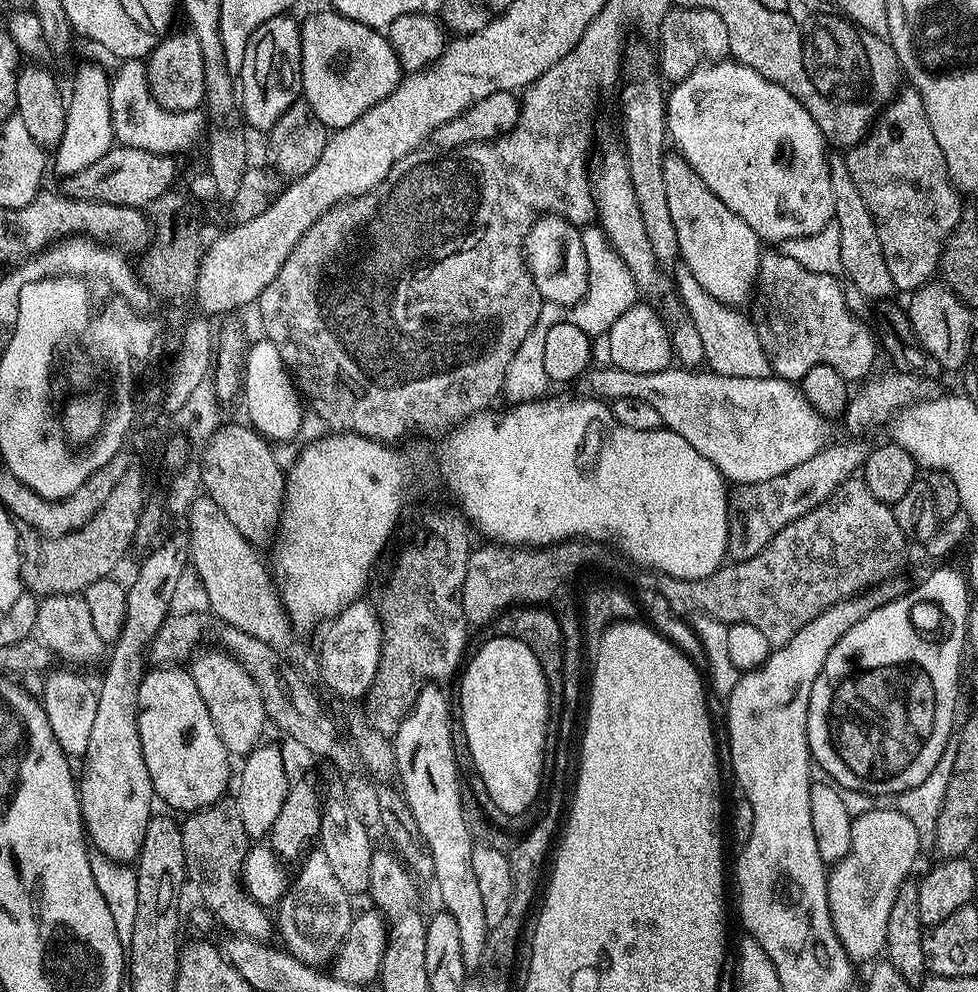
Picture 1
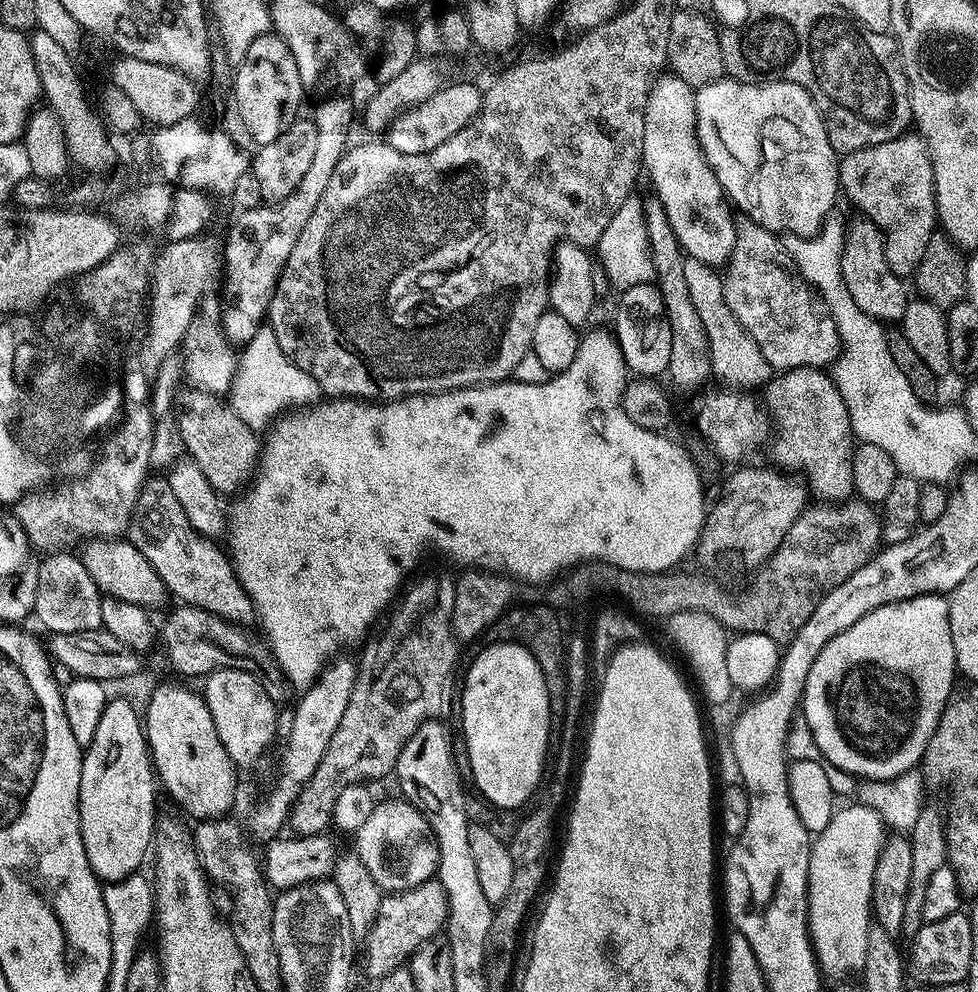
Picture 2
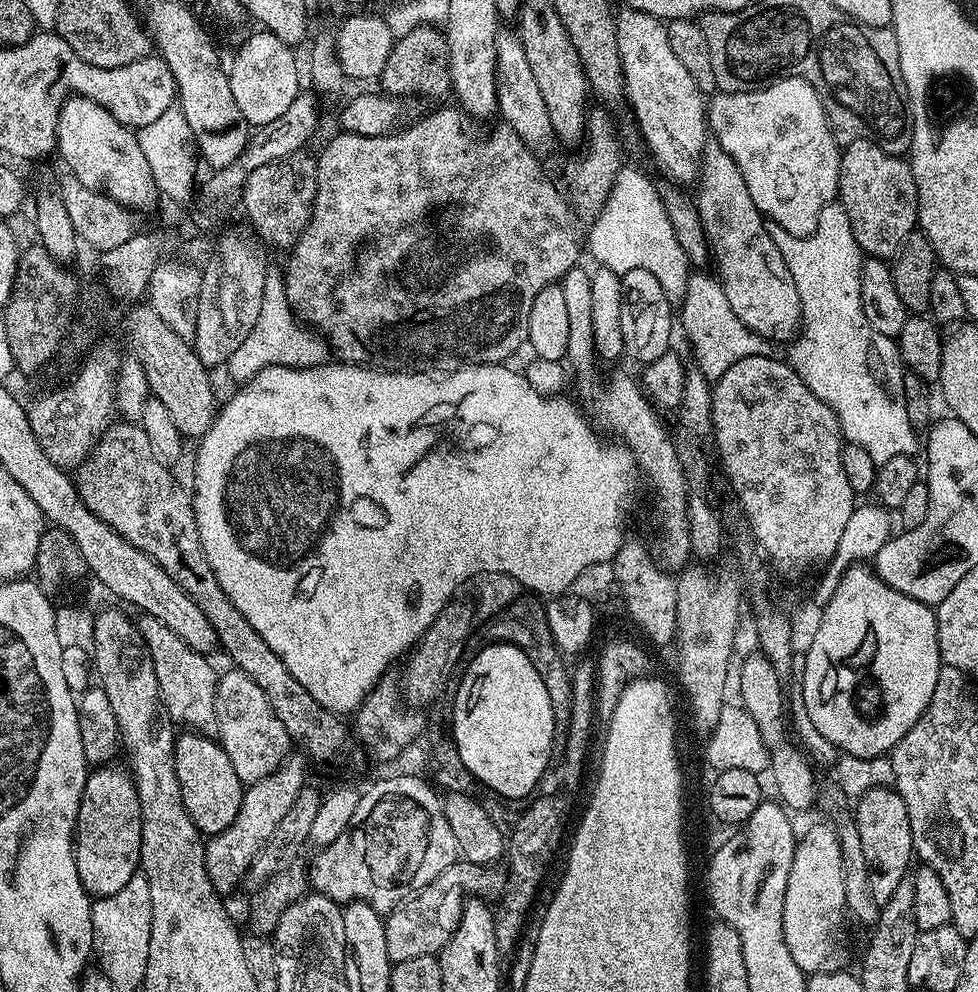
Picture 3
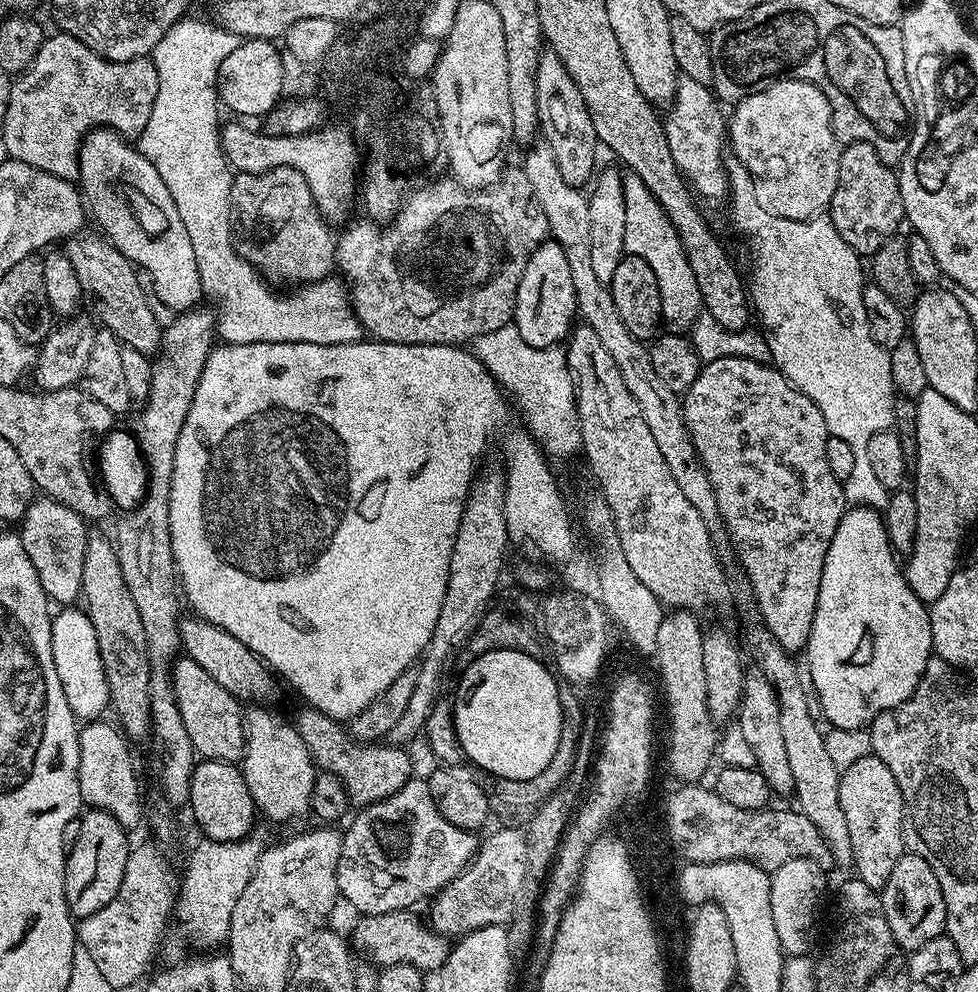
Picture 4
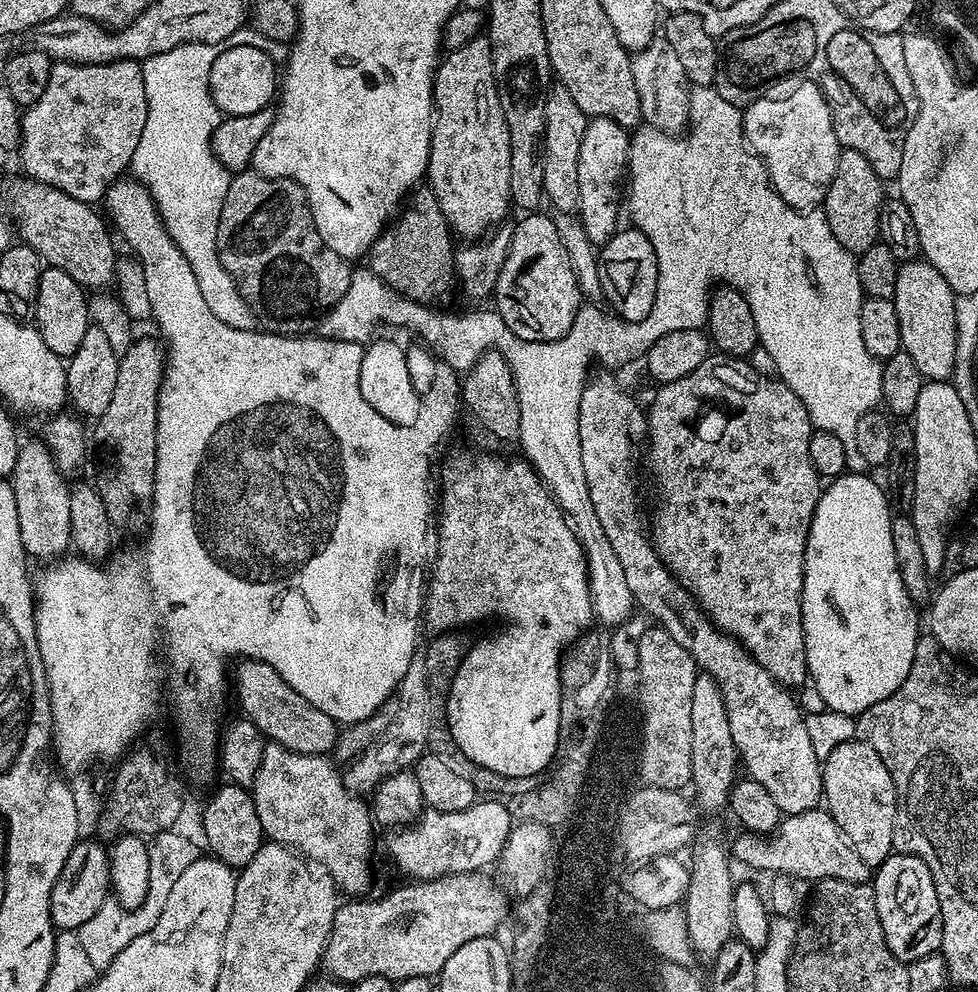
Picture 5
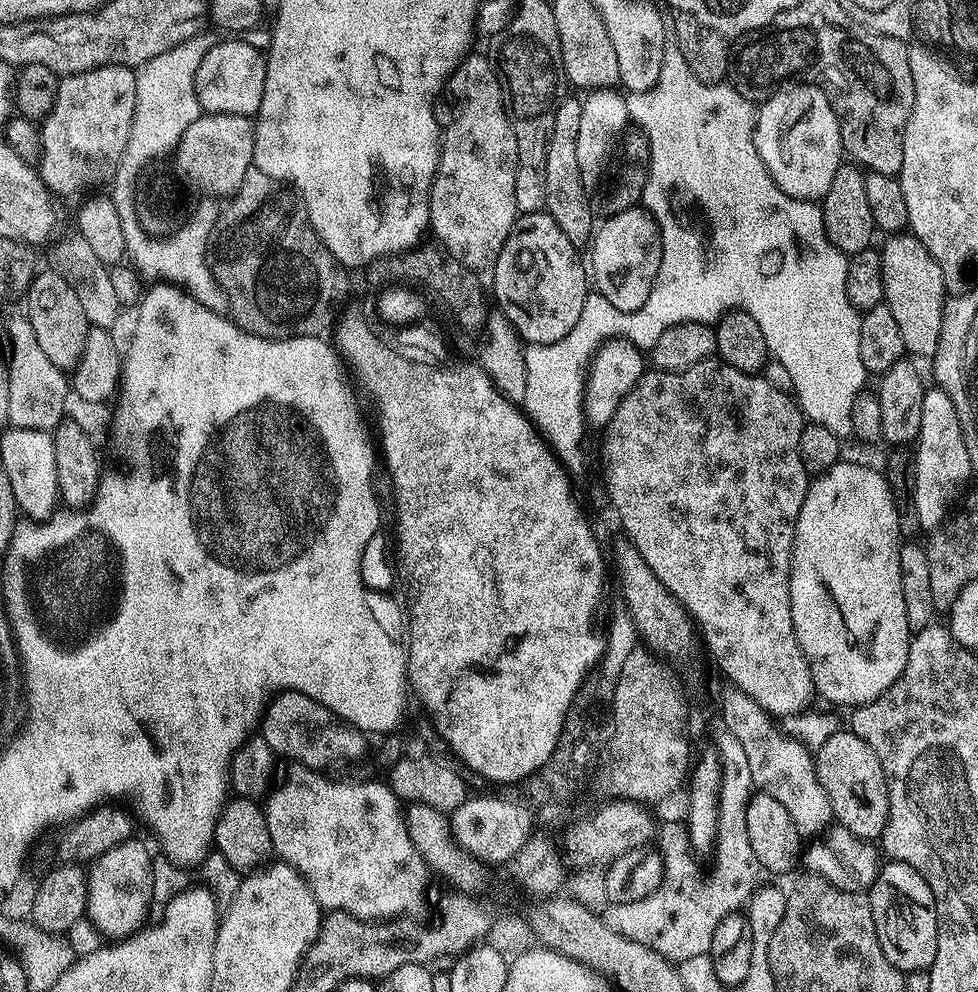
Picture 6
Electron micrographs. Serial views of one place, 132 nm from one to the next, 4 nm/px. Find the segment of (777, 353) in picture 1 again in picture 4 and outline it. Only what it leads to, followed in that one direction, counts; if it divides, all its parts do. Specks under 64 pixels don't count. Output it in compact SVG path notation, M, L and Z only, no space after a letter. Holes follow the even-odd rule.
M680 76L676 82L676 95L667 109L668 116L663 117L666 142L670 146L670 154L674 154L674 162L684 173L689 185L708 200L720 200L723 196L725 199L730 192L729 173L720 169L720 155L723 154L724 148L726 152L726 116L725 113L724 116L720 113L719 107L721 108L721 105L709 85L694 82L694 78Z

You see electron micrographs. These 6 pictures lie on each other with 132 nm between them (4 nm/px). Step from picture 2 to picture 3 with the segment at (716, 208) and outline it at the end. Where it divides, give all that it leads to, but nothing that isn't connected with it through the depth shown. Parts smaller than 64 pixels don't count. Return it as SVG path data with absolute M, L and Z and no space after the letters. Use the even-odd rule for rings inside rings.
M620 10L615 13L616 33L618 34L618 54L622 58L624 71L624 94L627 103L632 103L632 112L636 115L636 122L640 132L648 142L648 148L656 159L656 164L668 175L669 181L680 186L695 185L700 174L700 165L709 139L706 121L706 96L705 93L694 86L694 78L682 66L674 50L670 50L670 38L665 21L645 12L633 10Z

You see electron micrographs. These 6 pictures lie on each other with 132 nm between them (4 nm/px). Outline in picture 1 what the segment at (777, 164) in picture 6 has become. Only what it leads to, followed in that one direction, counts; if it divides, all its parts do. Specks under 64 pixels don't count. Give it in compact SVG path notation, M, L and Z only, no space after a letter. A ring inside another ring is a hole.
M731 58L714 64L706 64L703 68L696 68L694 74L690 74L686 79L679 81L673 88L676 89L673 92L671 89L667 93L666 107L668 110L668 134L671 143L676 143L675 151L684 157L687 164L694 170L694 174L702 182L706 182L706 186L710 186L710 190L714 190L717 197L722 198L722 202L726 206L730 206L730 210L734 210L734 214L738 214L738 218L742 218L742 222L746 222L746 226L750 226L750 230L754 230L754 234L760 236L761 241L779 242L790 238L802 238L810 234L818 234L818 230L822 230L826 225L833 223L834 190L830 190L829 153L824 152L826 141L818 130L814 118L810 118L810 114L800 105L800 101L794 99L786 90L782 90L782 86L778 86L774 82L762 78L762 74L750 70L750 66L737 64Z

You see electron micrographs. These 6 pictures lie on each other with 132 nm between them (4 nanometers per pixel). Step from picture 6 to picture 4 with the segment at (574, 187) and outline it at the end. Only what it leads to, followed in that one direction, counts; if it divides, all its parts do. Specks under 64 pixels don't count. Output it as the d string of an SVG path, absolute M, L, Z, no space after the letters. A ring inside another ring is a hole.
M544 50L538 58L534 86L538 94L539 135L543 143L548 144L554 152L554 162L558 162L562 178L570 182L570 186L583 189L593 179L594 169L597 167L598 141L594 122L590 122L590 110L586 110L586 102L582 102L578 82L570 78L570 72L566 70L566 66L562 66L562 58L558 58L558 54Z

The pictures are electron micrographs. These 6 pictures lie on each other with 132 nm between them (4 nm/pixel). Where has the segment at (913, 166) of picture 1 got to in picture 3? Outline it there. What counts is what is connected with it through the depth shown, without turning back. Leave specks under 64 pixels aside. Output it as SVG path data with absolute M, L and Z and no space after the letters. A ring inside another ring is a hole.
M854 140L843 145L840 154L840 190L838 203L850 218L850 230L858 242L861 253L872 258L891 258L902 242L918 228L918 186L914 182L912 165L903 155L887 152L869 140Z

